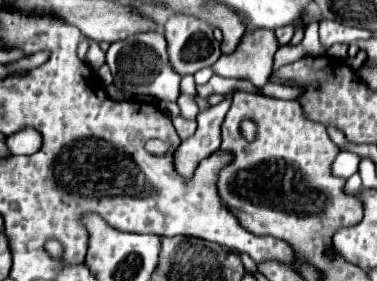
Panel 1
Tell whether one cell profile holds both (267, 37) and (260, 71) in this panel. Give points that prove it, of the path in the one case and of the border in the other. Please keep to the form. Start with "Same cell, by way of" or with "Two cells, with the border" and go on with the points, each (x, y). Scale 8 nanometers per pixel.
Same cell, by way of (263, 54)

